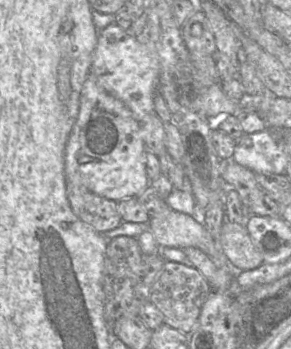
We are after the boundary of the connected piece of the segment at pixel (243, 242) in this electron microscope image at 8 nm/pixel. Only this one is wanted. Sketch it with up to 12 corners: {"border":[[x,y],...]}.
{"border":[[225,221],[220,245],[235,267],[264,264],[245,224]]}

